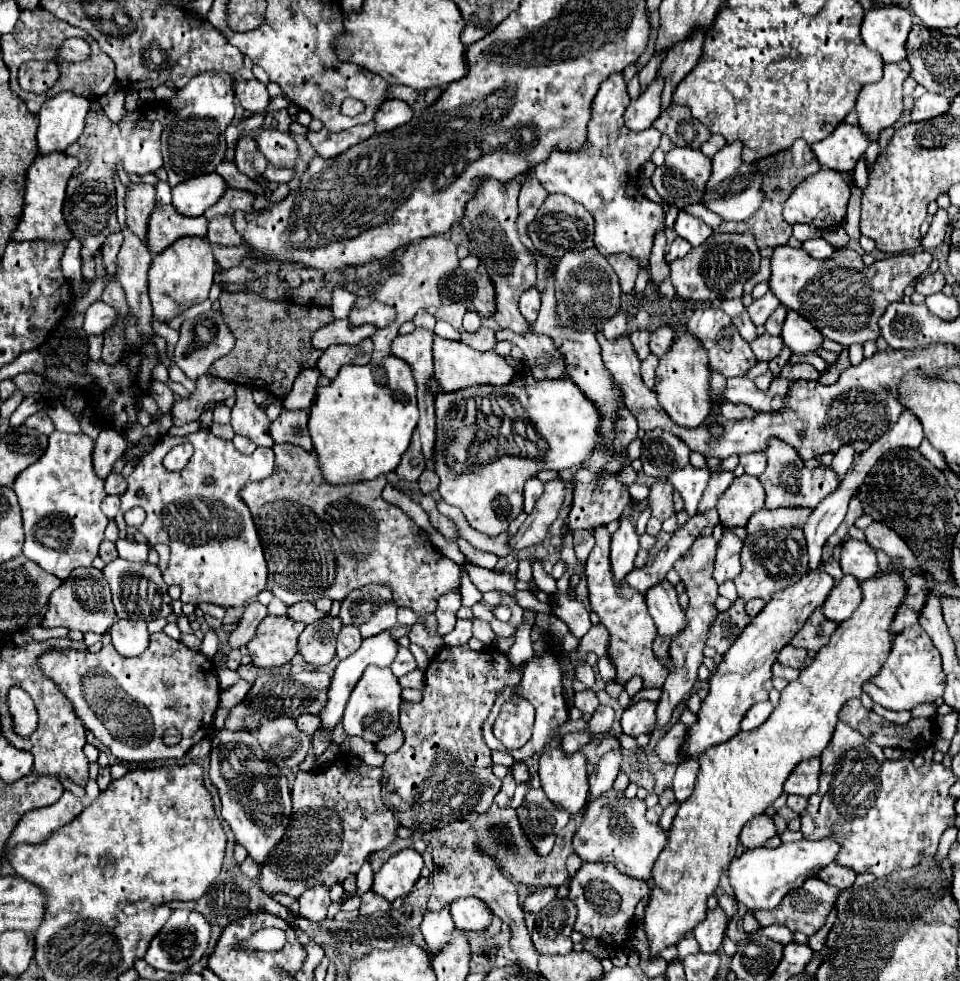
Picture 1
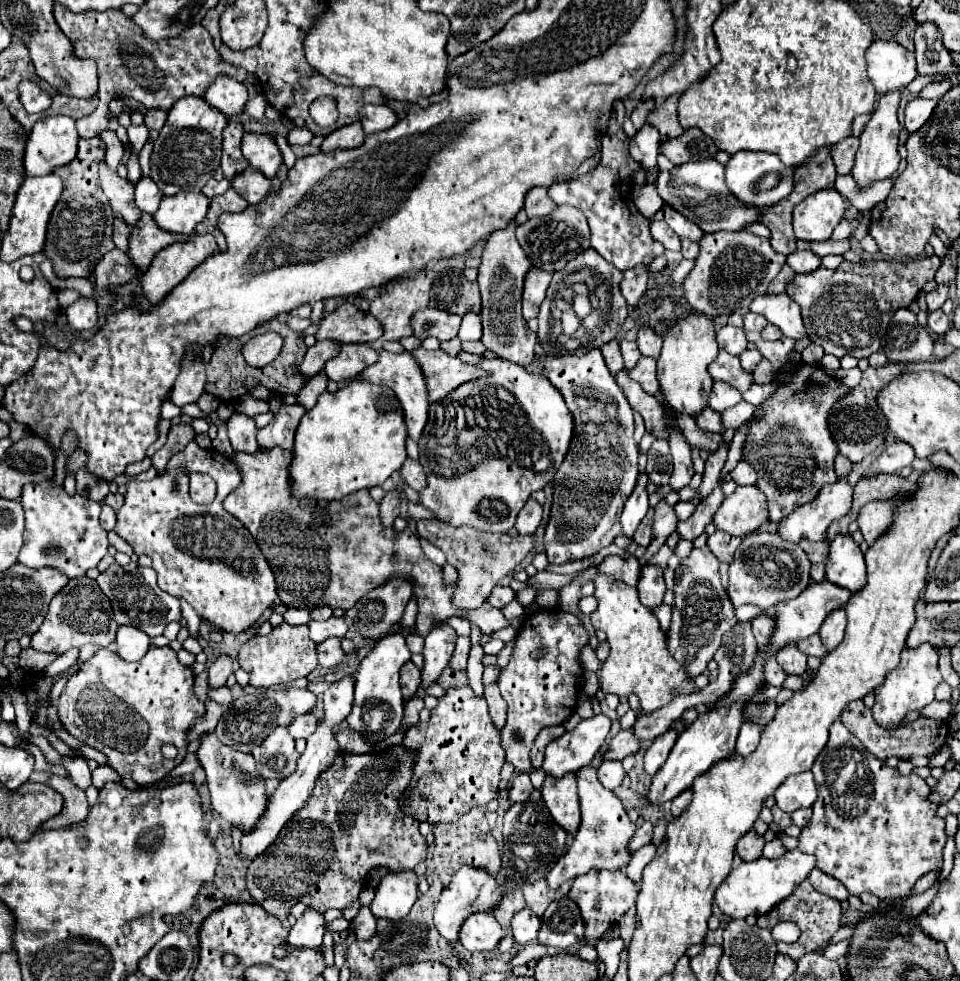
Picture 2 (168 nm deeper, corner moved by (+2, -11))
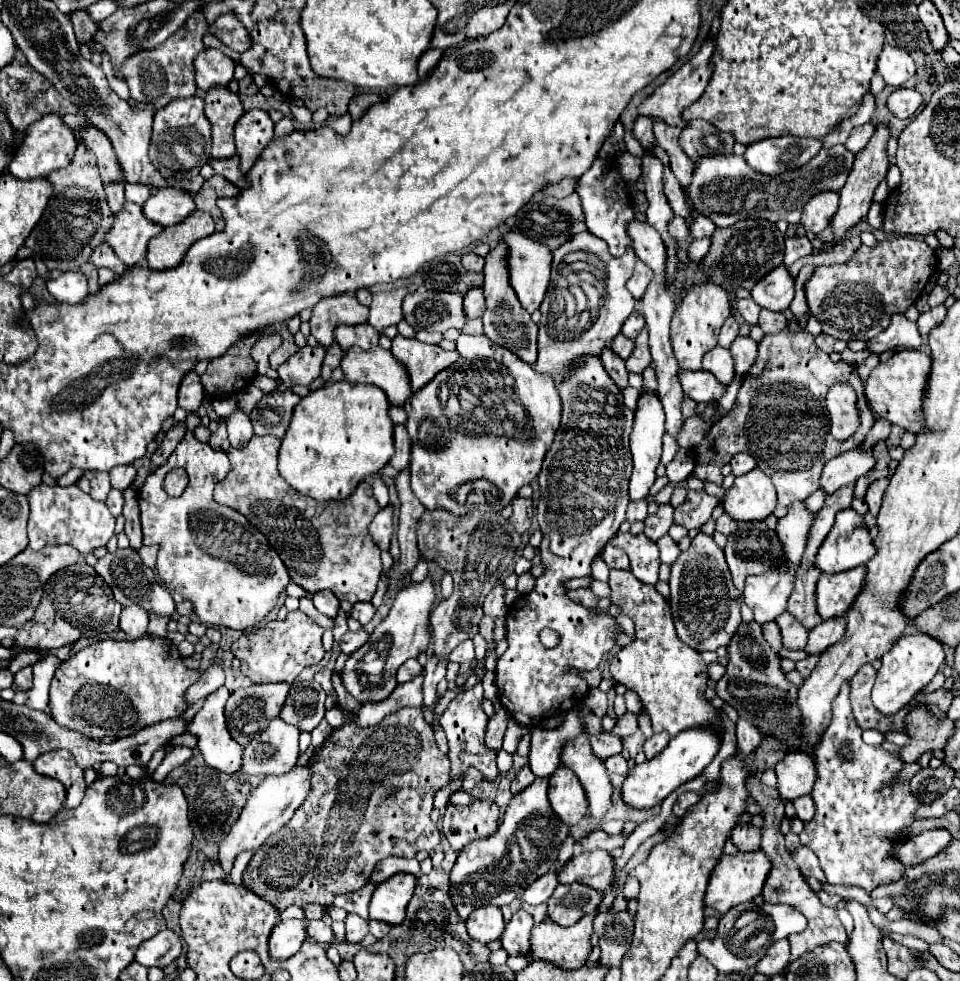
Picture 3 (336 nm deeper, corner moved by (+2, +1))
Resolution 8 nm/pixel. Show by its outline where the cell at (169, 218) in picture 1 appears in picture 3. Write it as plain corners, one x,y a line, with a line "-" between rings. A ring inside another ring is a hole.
128,203
126,209
114,217
114,225
106,235
106,243
128,267
134,267
146,257
148,239
162,231
162,225
146,219
140,205

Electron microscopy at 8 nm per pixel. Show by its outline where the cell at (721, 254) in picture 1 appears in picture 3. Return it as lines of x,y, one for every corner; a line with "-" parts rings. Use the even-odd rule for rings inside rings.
744,219
726,229
716,229
712,245
702,259
702,273
708,283
720,285
734,295
738,289
752,289
772,269
780,267
784,259
784,235
774,223
764,219

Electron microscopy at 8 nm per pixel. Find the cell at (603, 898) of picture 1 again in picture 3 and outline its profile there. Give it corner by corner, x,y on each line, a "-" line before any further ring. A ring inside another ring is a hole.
602,849
598,851
582,851
574,855
566,867
558,871
558,881
570,885
574,881
588,885
598,893
608,893
616,879
614,857

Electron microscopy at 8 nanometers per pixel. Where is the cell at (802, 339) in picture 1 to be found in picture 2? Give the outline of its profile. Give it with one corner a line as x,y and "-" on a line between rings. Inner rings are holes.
764,293
756,297
756,301
750,305
750,311
766,317
768,323
776,325
786,337
792,339
802,339
806,333
800,317
798,305
786,295
774,295
774,293

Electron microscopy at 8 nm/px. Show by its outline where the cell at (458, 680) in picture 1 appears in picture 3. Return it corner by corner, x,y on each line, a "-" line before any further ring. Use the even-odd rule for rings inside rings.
476,683
470,689
460,691
450,705
444,709
444,713
438,717
440,727
446,733
448,739
448,759
450,759
450,781
464,777
466,771
470,767
476,767
486,781
494,781
498,777
498,769
496,769
496,753
486,747
484,743
484,733
486,733
486,723
488,723
488,715
482,711
480,707
482,701
482,683

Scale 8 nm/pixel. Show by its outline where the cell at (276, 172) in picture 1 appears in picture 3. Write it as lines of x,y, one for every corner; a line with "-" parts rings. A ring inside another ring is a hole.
230,157
230,159
210,159
210,165
214,167
214,171
218,175
226,177
230,183
238,185
240,189
248,189
250,187
250,181
240,171
240,159
238,157

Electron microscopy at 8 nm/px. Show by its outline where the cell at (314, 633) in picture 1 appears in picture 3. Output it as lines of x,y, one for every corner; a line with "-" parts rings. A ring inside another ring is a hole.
360,629
356,633
344,633
344,637
340,641
340,651
346,653
346,655
350,655
356,649
360,649
366,641
368,641
368,633
364,629

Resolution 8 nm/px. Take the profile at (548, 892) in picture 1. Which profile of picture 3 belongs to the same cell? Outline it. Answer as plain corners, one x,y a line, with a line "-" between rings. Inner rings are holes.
524,909
516,911
512,919
506,923
506,931
502,935
502,947
508,955
526,955
530,951
530,933
534,927
534,919

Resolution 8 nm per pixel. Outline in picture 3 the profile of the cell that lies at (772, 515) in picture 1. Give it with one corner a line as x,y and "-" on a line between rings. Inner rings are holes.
858,449
846,451
832,461
828,461
822,469
820,477
820,489
830,497
838,489
858,481
858,477
866,475
874,467
874,459
870,457
870,451
860,453

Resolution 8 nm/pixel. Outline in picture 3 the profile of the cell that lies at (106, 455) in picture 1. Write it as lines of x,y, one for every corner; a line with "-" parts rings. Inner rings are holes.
84,473
84,477
90,481
90,495
98,501
104,501
106,493
112,487
108,473

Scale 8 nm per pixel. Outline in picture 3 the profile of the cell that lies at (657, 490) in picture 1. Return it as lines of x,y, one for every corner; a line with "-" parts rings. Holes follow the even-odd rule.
670,503
660,505
656,515
646,517
646,521
644,521
644,523
646,523
646,527
644,527
644,535
646,535
648,539
652,539
652,541
658,541
662,535
668,533
670,525
674,523
672,515
674,515
674,507
672,507

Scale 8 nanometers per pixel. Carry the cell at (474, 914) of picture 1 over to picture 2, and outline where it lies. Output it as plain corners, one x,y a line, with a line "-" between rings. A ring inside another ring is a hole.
492,913
470,915
460,929
460,943
468,951
490,951
502,939
502,927

